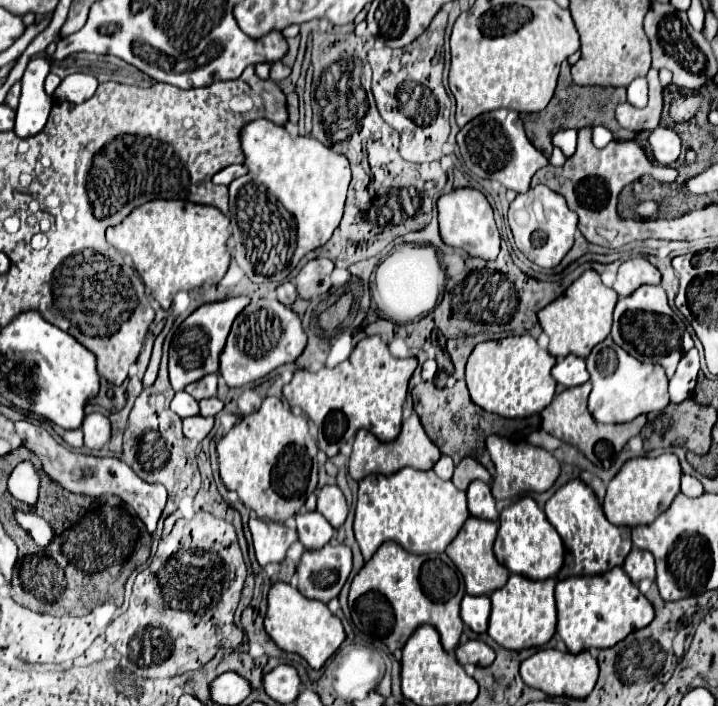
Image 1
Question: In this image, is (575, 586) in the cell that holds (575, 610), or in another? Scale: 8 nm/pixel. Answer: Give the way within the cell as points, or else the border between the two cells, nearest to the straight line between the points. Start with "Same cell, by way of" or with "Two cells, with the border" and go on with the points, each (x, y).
Same cell, by way of (576, 598)

